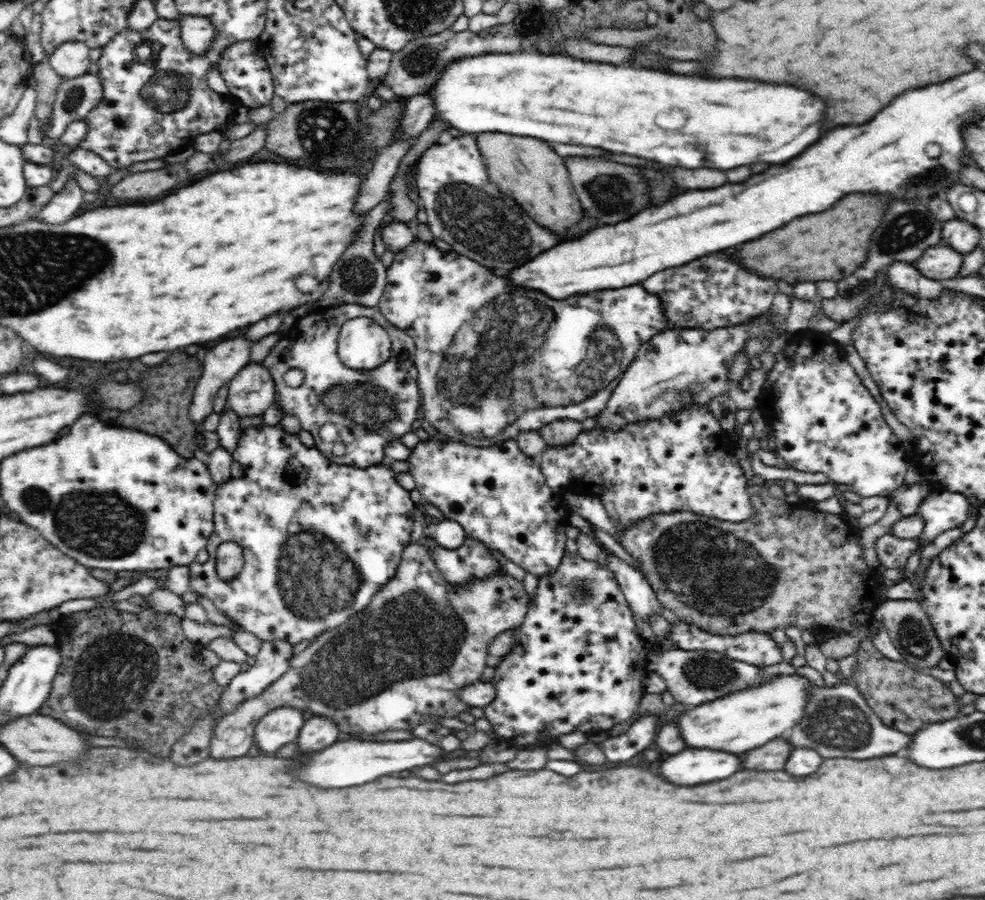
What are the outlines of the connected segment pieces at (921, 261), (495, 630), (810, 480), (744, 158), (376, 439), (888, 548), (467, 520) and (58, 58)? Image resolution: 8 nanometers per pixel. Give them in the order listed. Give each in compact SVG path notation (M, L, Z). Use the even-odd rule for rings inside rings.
M942 244L924 250L924 254L914 261L918 272L932 280L956 278L960 275L961 263L962 254Z
M429 527L425 538L403 550L395 575L376 594L376 600L371 600L369 608L338 628L317 636L306 650L292 657L290 668L261 695L245 700L234 712L218 720L210 740L210 756L216 759L246 756L253 745L255 724L280 707L297 708L302 712L310 710L316 716L334 721L344 734L411 731L422 724L417 717L457 718L459 714L471 712L471 706L460 701L458 690L482 680L489 645L501 632L521 624L528 611L528 595L524 584L508 573L496 572L484 577L470 575L468 585L444 581L426 541L432 538L432 530Z
M749 453L749 459L754 474L762 478L764 481L780 482L791 480L797 485L799 484L826 484L830 482L826 474L822 472L802 472L795 468L778 468L764 464L757 454Z
M548 51L542 54L488 53L467 56L448 63L437 81L426 90L436 106L436 119L448 122L466 135L503 133L528 136L548 144L601 147L624 156L638 156L668 167L718 168L730 170L752 162L786 162L812 146L822 130L820 120L824 100L792 86L750 82L750 80L710 80L632 65L616 65Z
M341 304L324 309L320 314L310 314L295 323L285 332L280 342L270 351L264 360L264 367L270 371L275 383L274 403L284 412L284 416L292 415L300 420L302 430L311 432L315 447L321 450L336 464L350 467L368 468L386 459L383 446L387 442L400 440L418 418L420 412L419 378L412 353L415 342L408 333L396 328L384 318L378 306L370 308L360 304ZM365 316L376 321L391 338L390 358L378 368L372 370L354 370L342 364L337 348L340 329L346 319ZM409 350L411 356L401 360L400 352ZM290 368L298 368L304 373L304 382L293 388L284 381L284 374ZM326 422L340 424L340 428L354 430L358 442L344 456L332 454L322 442L320 446L320 427Z
M890 533L877 538L875 543L879 562L886 568L904 569L916 548L918 548L916 539L900 538Z
M430 437L426 441L419 441L418 444L411 448L409 457L407 458L408 470L412 474L416 484L416 490L427 500L428 503L436 505L443 512L443 518L457 522L465 530L468 537L479 540L491 550L501 552L508 560L514 561L514 564L520 565L526 572L534 574L540 579L545 573L552 572L558 564L560 564L561 557L564 556L566 550L566 532L564 527L569 524L569 516L565 501L559 497L558 491L555 491L551 486L548 486L546 479L542 474L540 463L536 458L529 457L522 452L515 439L503 440L499 443L494 443L489 447L476 447L476 444L470 444L469 440L466 441L440 441Z
M64 42L46 60L64 79L76 78L88 72L89 49L83 42Z

